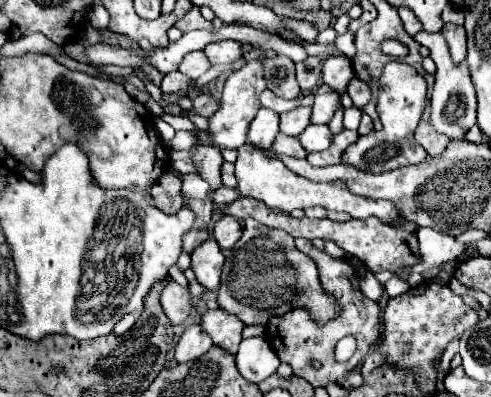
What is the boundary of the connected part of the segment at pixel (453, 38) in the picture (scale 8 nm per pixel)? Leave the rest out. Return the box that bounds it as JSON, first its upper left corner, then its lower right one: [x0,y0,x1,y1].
[441,24,467,64]

